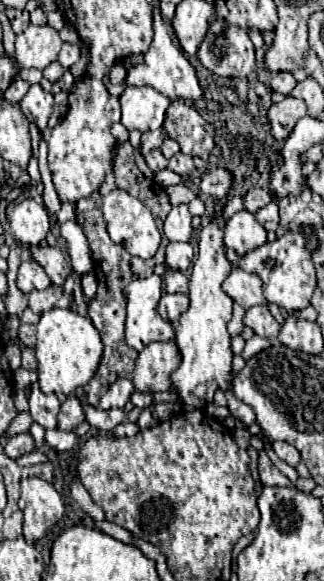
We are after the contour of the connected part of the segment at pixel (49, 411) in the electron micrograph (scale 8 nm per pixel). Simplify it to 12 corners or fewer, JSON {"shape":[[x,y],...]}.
{"shape":[[32,386],[30,416],[46,430],[58,426],[60,402]]}

